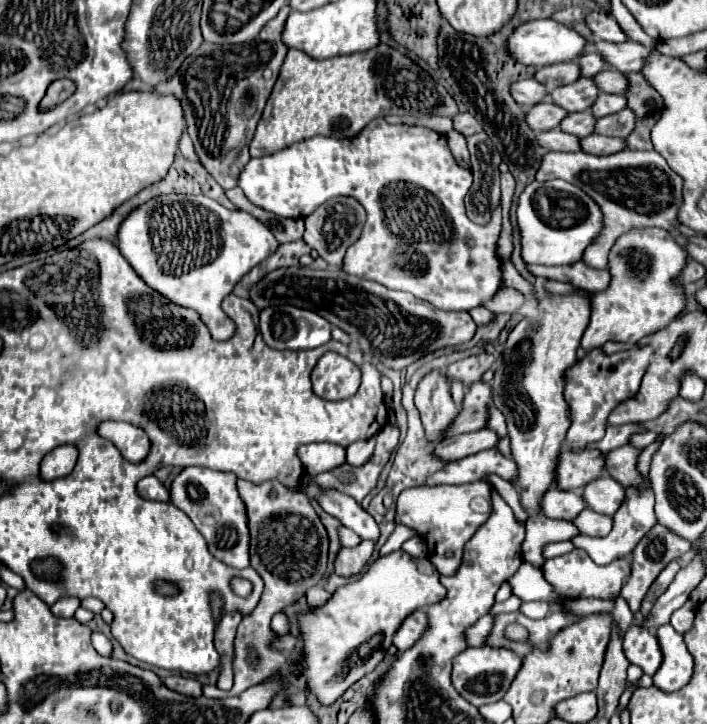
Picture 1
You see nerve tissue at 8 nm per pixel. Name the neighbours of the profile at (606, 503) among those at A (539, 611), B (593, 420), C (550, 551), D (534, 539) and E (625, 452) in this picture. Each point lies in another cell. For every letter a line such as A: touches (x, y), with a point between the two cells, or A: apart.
A: apart
B: apart
C: apart
D: apart
E: touches (615, 479)

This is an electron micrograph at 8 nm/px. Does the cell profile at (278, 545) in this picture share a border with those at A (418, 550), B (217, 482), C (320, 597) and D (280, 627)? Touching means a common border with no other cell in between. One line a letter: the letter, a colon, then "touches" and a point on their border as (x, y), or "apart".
A: apart
B: touches (247, 521)
C: touches (311, 587)
D: touches (270, 623)

